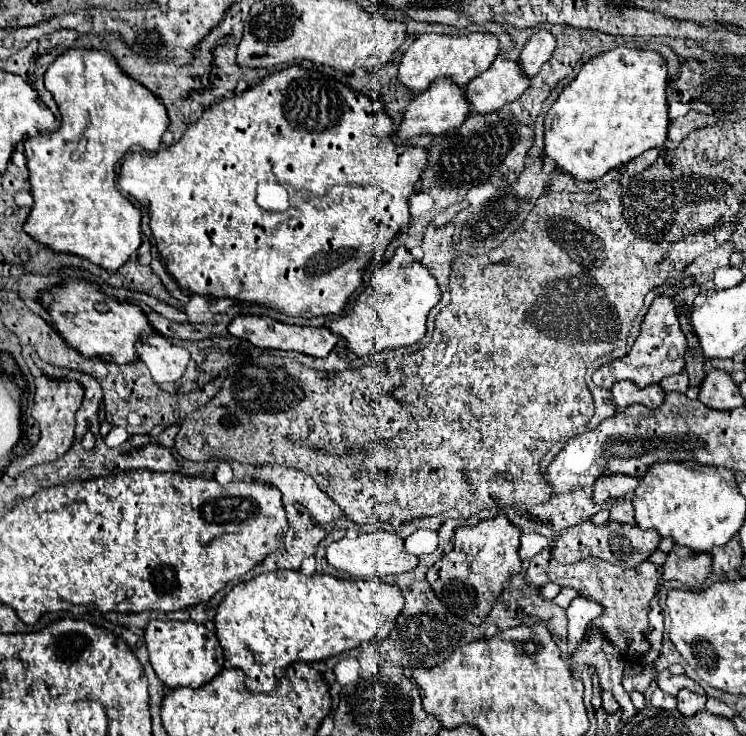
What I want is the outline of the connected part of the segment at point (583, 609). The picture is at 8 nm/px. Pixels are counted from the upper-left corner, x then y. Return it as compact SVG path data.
M576 598L568 606L568 652L572 654L586 632L586 626L604 614L604 608L588 598Z

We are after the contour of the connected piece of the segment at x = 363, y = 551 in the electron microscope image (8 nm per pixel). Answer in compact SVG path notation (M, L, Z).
M382 528L370 534L360 534L354 540L342 538L338 542L332 542L326 550L326 560L336 570L350 572L356 578L380 578L386 574L402 574L418 566L418 558L404 550L404 540L398 534L386 532Z

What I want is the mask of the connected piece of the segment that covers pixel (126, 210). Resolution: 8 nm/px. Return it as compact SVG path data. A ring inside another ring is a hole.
M64 50L64 54L46 70L44 82L60 108L62 122L58 130L24 142L34 196L34 206L24 230L38 242L48 244L54 252L78 254L114 272L138 250L142 238L140 210L122 196L114 184L116 164L124 158L124 154L128 154L128 150L132 150L132 146L140 146L144 150L156 150L160 146L162 134L170 126L168 110L160 98L146 90L146 86L134 78L126 78L126 72L122 72L114 56L106 50Z

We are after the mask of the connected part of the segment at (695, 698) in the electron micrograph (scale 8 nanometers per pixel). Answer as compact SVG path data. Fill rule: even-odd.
M682 688L676 698L678 698L678 710L680 710L682 714L686 714L686 716L692 716L694 712L702 710L704 704L706 704L706 696L694 694L694 692L686 690L686 688Z

